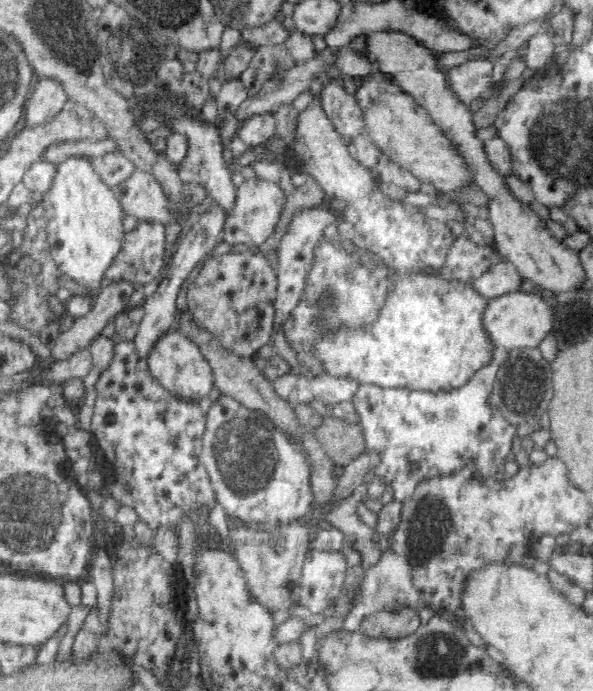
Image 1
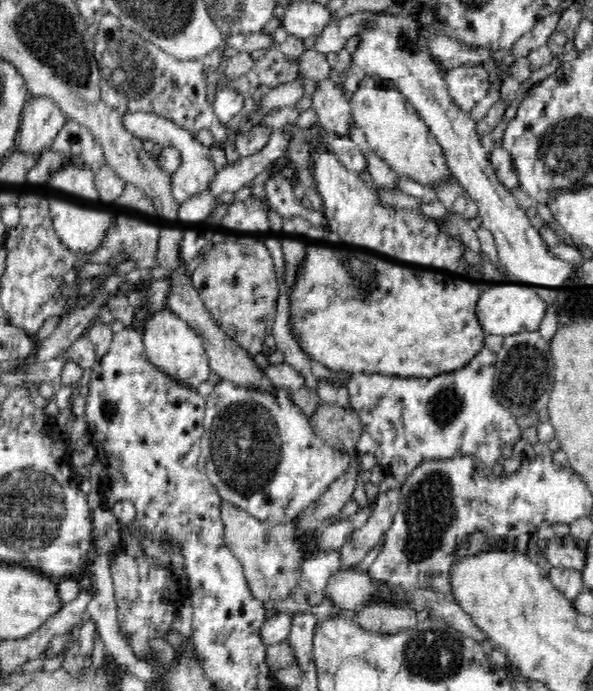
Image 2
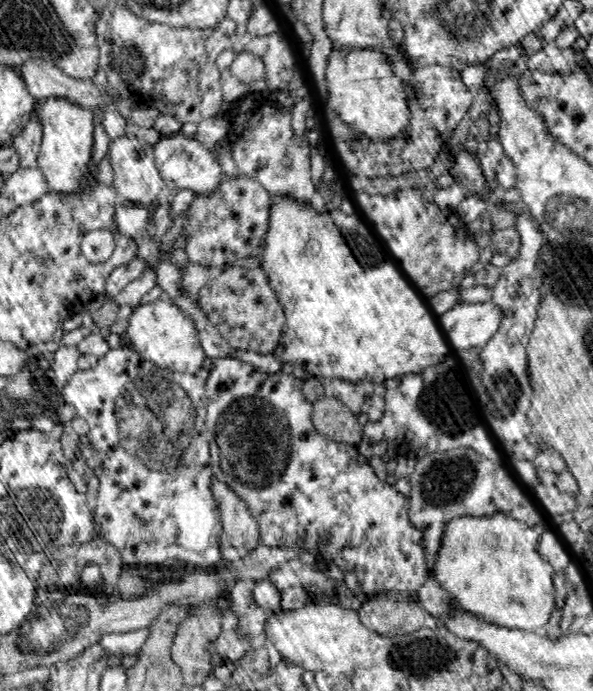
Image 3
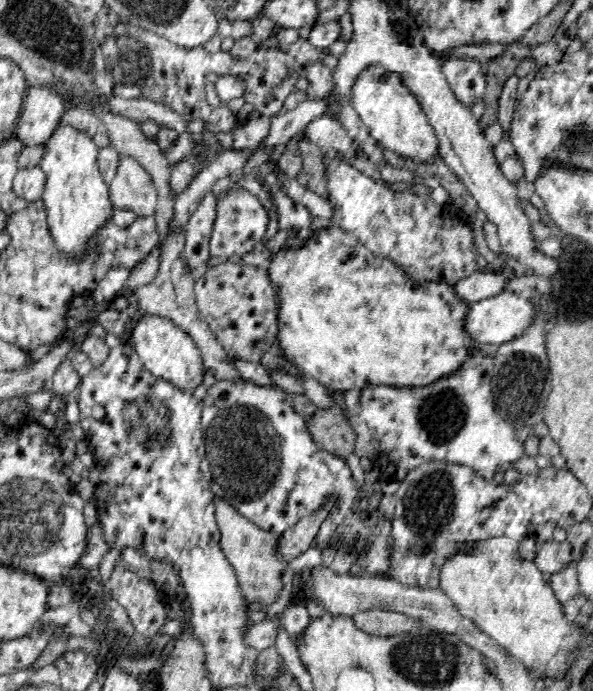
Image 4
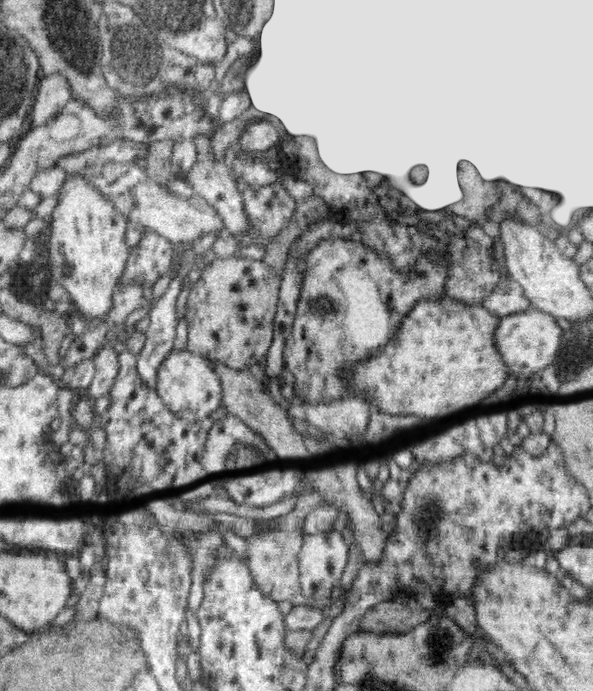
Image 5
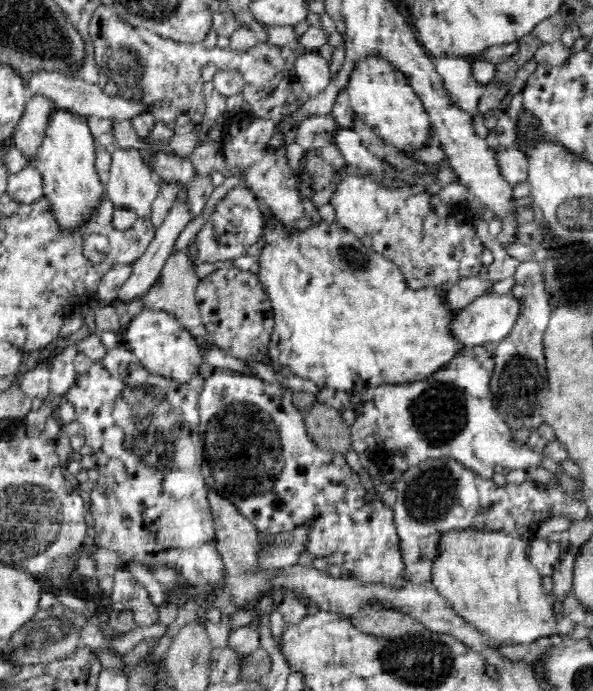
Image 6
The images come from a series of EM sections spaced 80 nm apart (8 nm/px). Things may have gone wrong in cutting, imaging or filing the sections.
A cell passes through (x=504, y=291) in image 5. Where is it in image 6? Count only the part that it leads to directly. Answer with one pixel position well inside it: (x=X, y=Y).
(x=460, y=296)

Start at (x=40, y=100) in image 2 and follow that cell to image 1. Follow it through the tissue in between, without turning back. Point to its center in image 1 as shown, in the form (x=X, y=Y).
(x=48, y=98)

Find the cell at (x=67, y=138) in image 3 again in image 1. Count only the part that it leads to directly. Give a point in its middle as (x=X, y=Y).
(x=85, y=230)

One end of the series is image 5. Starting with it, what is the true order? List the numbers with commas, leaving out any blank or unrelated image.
5, 1, 2, 4, 6, 3

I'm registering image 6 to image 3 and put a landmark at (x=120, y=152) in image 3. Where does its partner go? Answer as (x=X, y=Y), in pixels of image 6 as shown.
(x=113, y=155)

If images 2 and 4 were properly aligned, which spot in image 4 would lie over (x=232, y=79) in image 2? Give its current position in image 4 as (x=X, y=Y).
(x=233, y=68)

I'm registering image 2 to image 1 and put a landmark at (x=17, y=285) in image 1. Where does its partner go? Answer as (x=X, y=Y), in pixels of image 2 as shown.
(x=20, y=265)

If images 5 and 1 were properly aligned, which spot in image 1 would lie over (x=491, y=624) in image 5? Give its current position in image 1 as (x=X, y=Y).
(x=492, y=632)

